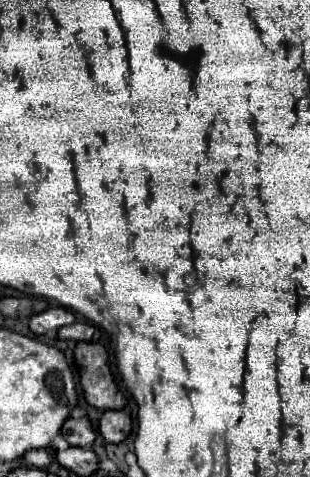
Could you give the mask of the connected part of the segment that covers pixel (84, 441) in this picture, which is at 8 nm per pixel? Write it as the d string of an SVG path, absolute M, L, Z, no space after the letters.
M69 417L63 423L61 433L67 439L67 443L73 447L91 447L91 443L95 441L95 431L87 417L81 417L81 419Z

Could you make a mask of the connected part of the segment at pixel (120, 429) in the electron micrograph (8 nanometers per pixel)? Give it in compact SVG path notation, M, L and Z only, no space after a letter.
M105 411L99 419L99 433L105 443L121 443L131 431L131 417L123 411Z

